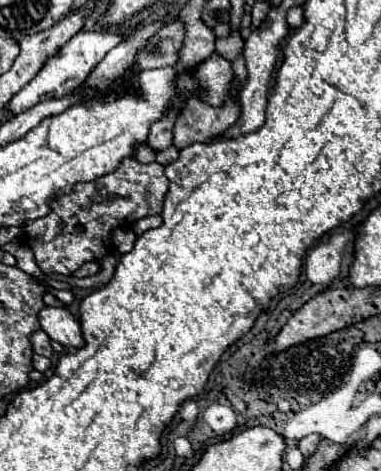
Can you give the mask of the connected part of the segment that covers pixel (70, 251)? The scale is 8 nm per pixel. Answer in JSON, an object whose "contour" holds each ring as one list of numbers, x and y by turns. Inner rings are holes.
{"contour":[[124,159,118,171,104,175,94,183,78,183,72,193,54,199,50,215,24,223,22,229,36,255,38,267,44,273,72,275,84,263,100,261,108,255,108,241,116,227,130,227,142,217,158,215,162,211,166,191,168,179,162,165,142,165,136,159]]}

